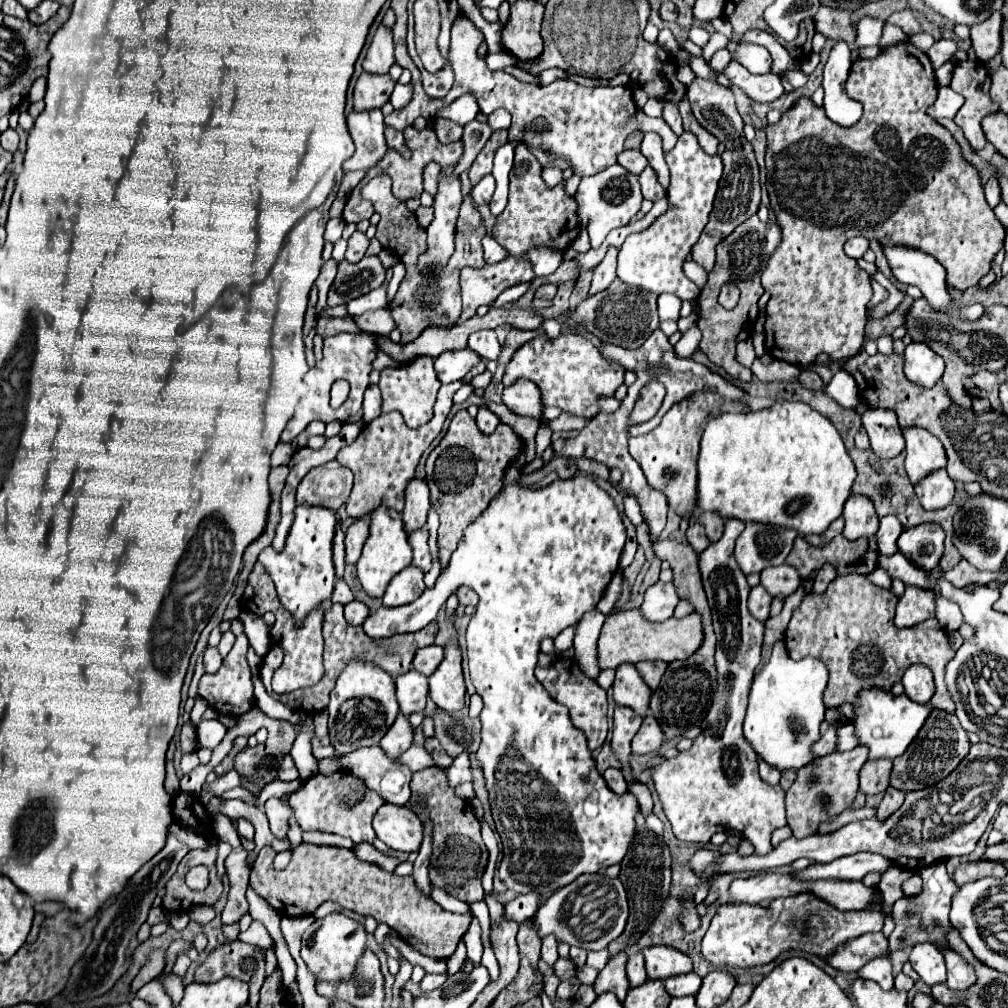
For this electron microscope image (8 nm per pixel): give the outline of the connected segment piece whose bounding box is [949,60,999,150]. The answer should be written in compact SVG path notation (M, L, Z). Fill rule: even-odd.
M959 62L953 70L953 78L951 78L951 88L955 92L959 92L965 102L961 106L961 110L955 116L955 124L963 130L965 138L969 140L973 150L981 150L987 140L985 134L981 132L981 120L987 114L997 112L997 104L991 102L989 98L989 70L985 64L977 64L977 62Z

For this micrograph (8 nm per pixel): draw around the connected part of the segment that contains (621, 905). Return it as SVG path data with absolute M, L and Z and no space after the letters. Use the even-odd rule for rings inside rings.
M585 874L579 880L575 880L573 884L551 894L551 898L537 910L537 924L541 928L541 932L539 932L541 938L547 934L555 934L557 940L567 942L569 946L579 946L583 950L603 950L609 946L609 942L613 942L617 936L621 936L621 932L625 930L625 924L627 924L627 916L629 916L627 892L625 892L625 886L621 884L621 880L619 878L603 878L599 874ZM597 886L601 888L599 898L601 898L601 902L605 902L605 912L601 912L601 916L597 920L587 920L587 916L571 914L573 900L579 896L579 892L583 888L597 890Z

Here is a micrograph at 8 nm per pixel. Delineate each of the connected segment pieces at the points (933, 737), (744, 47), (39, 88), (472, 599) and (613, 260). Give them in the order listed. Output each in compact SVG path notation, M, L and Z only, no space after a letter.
M933 710L929 714L929 720L925 722L925 728L921 728L913 744L909 744L901 758L893 760L891 786L901 792L913 792L933 786L947 778L959 766L959 762L967 756L969 748L971 744L967 740L967 732L961 728L959 720L955 716L945 716L945 712L941 710Z
M739 42L737 50L731 54L731 60L745 66L751 74L767 74L771 66L771 56L767 48L749 42Z
M41 77L35 80L31 89L29 90L29 94L27 95L27 100L29 103L37 102L44 98L46 92L46 78Z
M461 586L461 588L457 590L457 594L459 594L459 604L461 604L461 606L477 606L477 602L479 602L477 594L475 594L471 588Z
M609 248L603 262L593 270L593 280L589 288L589 296L603 292L615 280L615 266L617 266L617 248Z

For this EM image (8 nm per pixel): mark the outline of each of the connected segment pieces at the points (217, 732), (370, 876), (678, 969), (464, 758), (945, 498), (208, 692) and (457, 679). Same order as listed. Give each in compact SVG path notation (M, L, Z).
M205 720L197 728L197 742L201 746L213 750L223 740L225 732L227 732L227 728L219 720Z
M301 842L283 870L275 870L273 859L271 846L263 846L251 870L251 888L281 916L309 916L315 914L323 902L333 900L345 910L361 916L373 916L377 922L387 924L423 956L437 960L447 960L455 952L473 920L469 914L453 914L443 910L417 888L413 876L401 878L397 874L387 874L375 864L361 862L355 852L347 848Z
M649 946L643 950L643 956L645 956L647 976L653 980L655 978L665 980L669 976L687 974L693 968L691 958L671 946Z
M461 754L453 760L453 764L447 768L447 778L449 778L449 784L455 788L463 782L471 782L473 776L471 776L471 762L469 762L469 754Z
M945 468L927 474L921 482L915 484L915 494L925 510L939 510L953 500L953 480L949 480Z
M233 620L231 630L237 636L237 642L235 642L233 650L223 658L223 666L215 674L203 674L201 684L199 684L199 696L205 698L207 704L213 710L217 710L219 714L239 718L239 716L243 716L245 712L249 712L253 708L253 682L251 682L249 664L245 660L249 644L247 644L247 636L243 632L243 624L239 620Z
M455 640L445 644L445 658L429 678L429 698L439 710L457 712L465 706L465 680L461 670L461 648Z

